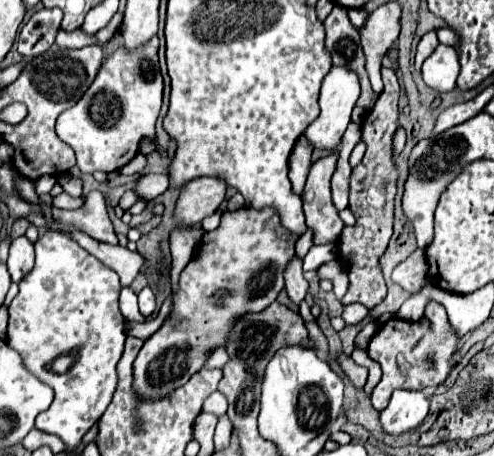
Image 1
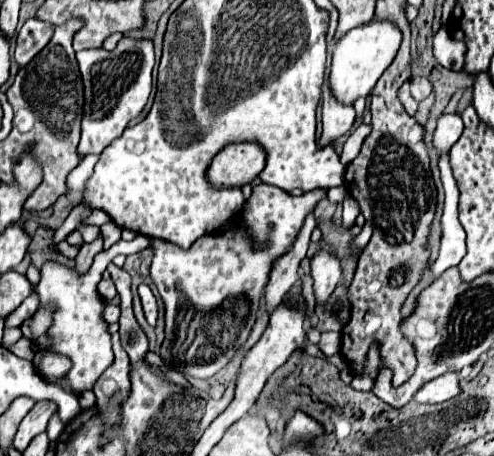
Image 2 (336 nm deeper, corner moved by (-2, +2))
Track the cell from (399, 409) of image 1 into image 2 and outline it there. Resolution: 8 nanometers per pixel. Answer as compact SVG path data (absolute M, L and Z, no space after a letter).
M445 373L431 383L425 383L413 397L417 403L443 403L459 395L459 377L457 373Z

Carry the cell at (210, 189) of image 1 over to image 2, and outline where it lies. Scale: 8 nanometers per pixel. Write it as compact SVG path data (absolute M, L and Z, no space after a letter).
M237 143L227 145L223 151L219 151L213 157L205 175L215 189L229 189L251 183L261 173L263 167L265 167L265 153L261 151L261 145Z

